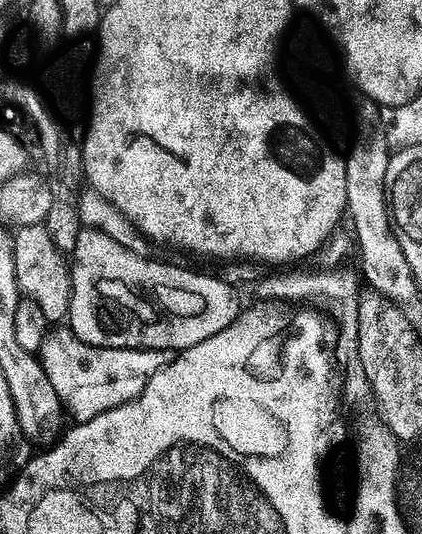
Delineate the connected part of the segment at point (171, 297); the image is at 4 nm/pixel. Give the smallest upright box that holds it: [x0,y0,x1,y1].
[69,228,240,351]

